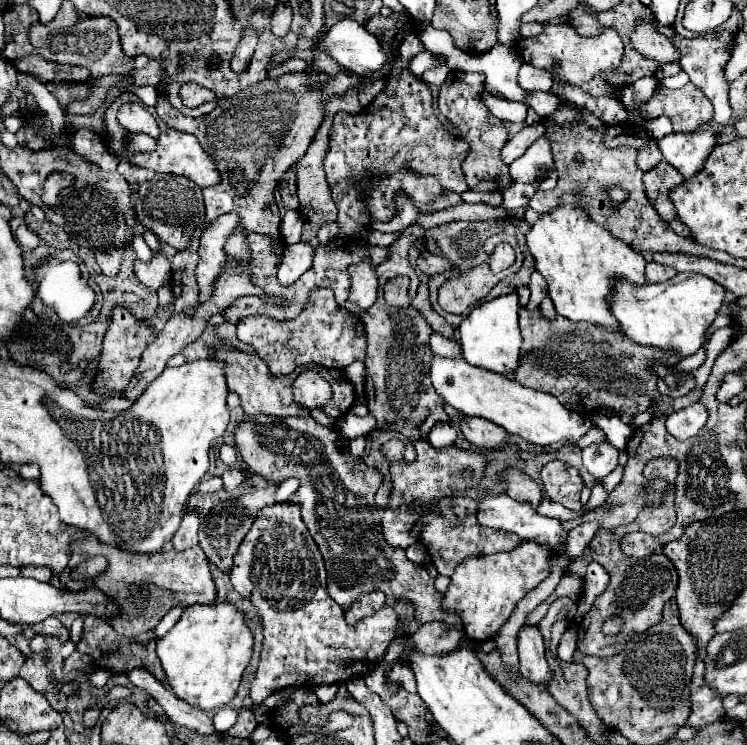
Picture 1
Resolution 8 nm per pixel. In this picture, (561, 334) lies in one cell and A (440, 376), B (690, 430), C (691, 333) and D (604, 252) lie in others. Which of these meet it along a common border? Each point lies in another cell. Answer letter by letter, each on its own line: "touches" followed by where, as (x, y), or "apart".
A: touches (550, 394)
B: touches (682, 408)
C: touches (651, 346)
D: touches (590, 324)

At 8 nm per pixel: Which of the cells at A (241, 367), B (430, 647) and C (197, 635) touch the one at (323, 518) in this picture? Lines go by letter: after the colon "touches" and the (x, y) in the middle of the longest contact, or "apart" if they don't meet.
A: touches (279, 417)
B: touches (441, 622)
C: apart

